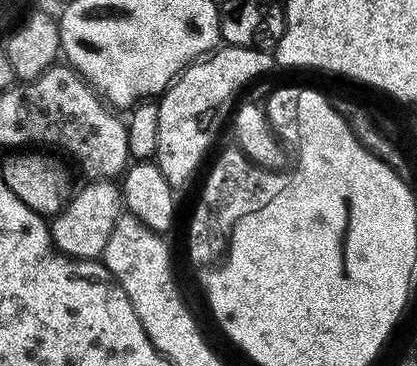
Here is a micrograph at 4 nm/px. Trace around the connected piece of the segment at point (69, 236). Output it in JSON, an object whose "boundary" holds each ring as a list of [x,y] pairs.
{"boundary":[[[112,180],[90,182],[81,193],[71,198],[60,214],[51,219],[49,228],[58,252],[76,259],[97,259],[103,255],[114,226],[124,212],[121,187]]]}

